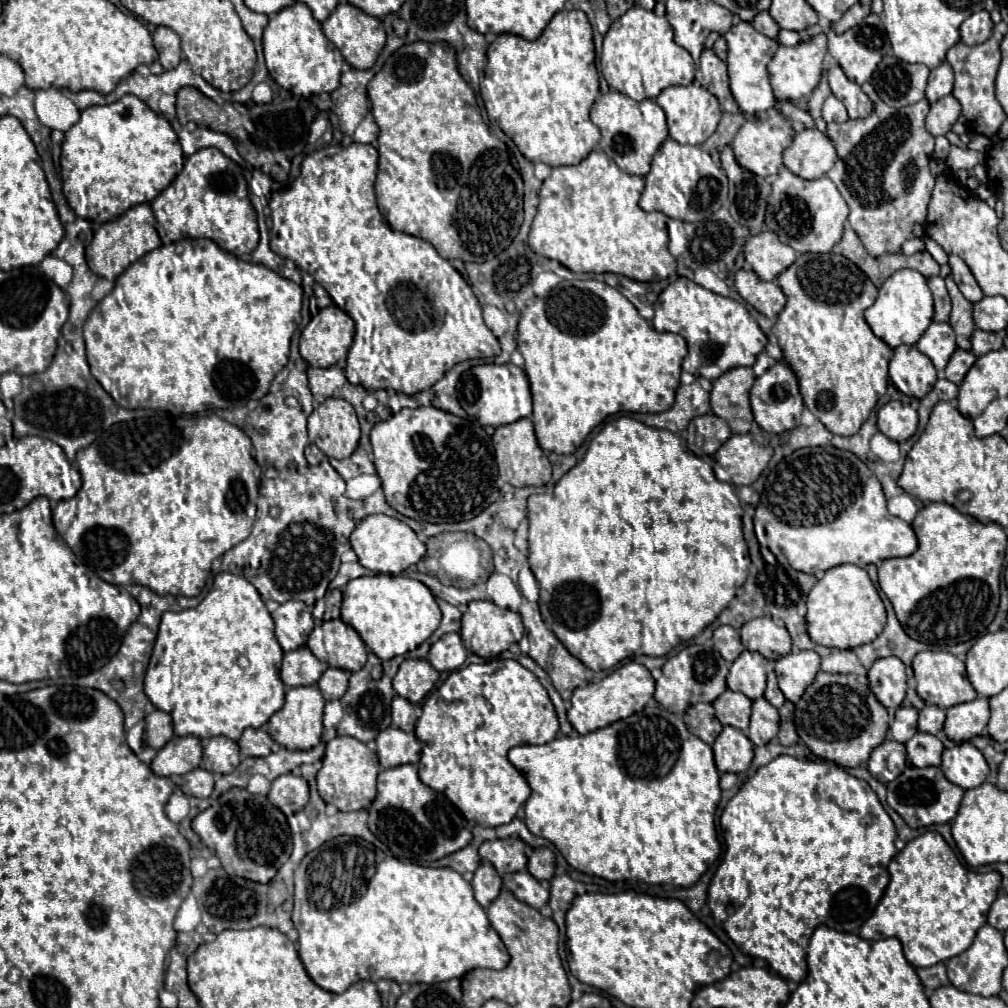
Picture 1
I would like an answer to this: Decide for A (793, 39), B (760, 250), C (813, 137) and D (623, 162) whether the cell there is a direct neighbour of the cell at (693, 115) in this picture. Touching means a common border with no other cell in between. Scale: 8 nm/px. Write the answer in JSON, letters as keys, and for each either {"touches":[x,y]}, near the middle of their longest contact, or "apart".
{"A":"apart","B":"apart","C":"apart","D":{"touches":[665,115]}}

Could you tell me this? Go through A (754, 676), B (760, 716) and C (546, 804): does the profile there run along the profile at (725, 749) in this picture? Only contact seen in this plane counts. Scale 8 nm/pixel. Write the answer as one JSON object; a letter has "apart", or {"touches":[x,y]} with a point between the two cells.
{"A":"apart","B":{"touches":[748,737]},"C":{"touches":[714,760]}}

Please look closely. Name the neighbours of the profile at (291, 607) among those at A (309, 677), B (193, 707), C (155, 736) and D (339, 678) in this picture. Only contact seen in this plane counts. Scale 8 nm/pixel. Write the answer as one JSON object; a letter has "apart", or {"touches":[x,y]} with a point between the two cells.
{"A":{"touches":[294,649]},"B":{"touches":[274,633]},"C":"apart","D":"apart"}

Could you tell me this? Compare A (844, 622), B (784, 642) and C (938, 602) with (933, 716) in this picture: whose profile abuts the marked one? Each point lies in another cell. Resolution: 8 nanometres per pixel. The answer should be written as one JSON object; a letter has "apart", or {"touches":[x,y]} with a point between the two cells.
{"A":"apart","B":"apart","C":"apart"}

